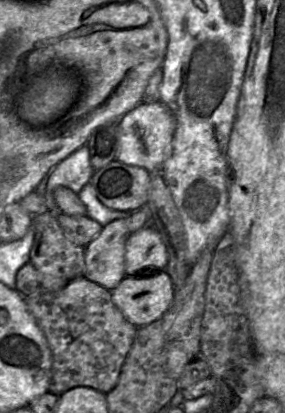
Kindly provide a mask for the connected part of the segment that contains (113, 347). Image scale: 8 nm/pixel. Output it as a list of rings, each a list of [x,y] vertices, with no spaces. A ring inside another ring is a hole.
[[[81,276],[58,291],[42,291],[24,298],[52,353],[49,392],[60,396],[79,386],[105,394],[111,391],[138,329],[114,305],[111,291]]]

